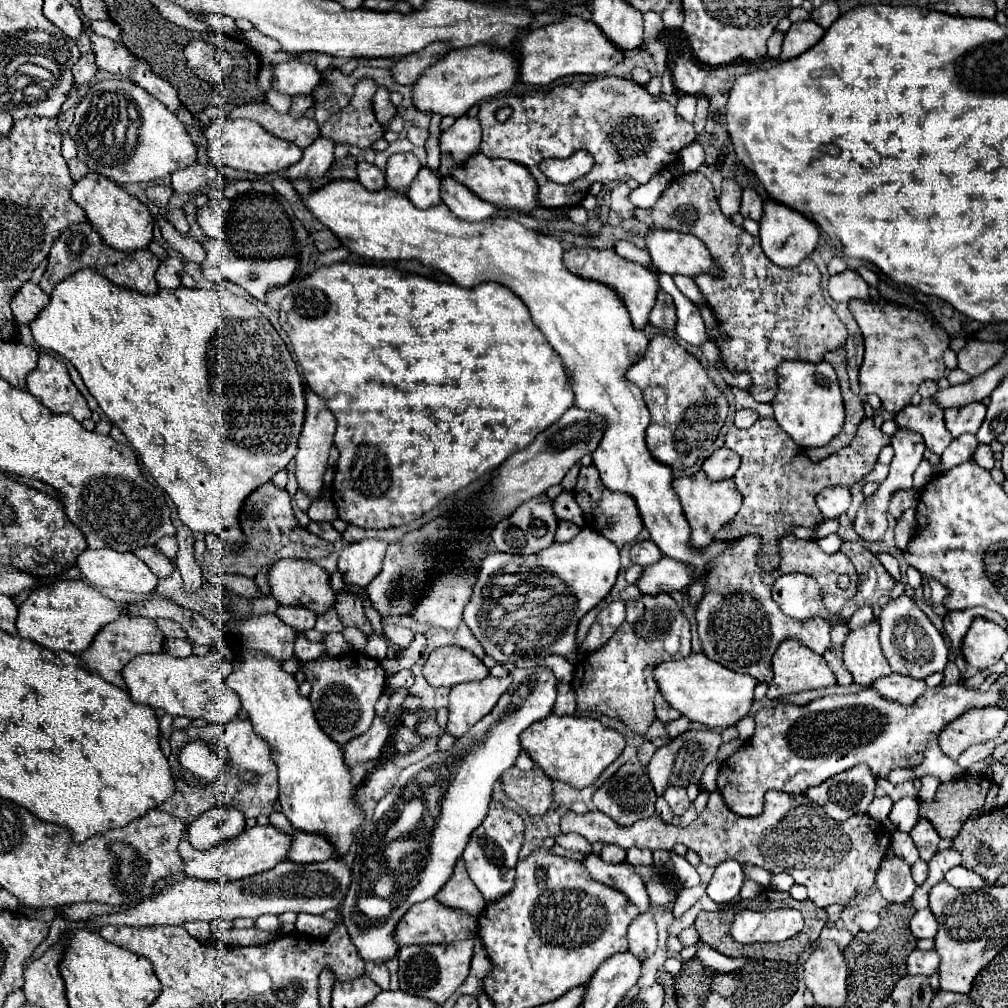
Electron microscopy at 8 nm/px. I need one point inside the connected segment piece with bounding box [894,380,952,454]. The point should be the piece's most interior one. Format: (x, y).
(926, 418)

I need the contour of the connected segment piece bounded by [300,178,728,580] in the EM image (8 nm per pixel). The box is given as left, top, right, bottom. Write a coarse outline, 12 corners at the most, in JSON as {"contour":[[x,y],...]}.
{"contour":[[332,180],[300,196],[352,254],[420,260],[530,310],[608,428],[592,452],[664,556],[706,574],[626,380],[648,348],[554,236]]}

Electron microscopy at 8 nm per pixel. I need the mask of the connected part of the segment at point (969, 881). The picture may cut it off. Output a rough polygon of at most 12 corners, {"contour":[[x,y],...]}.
{"contour":[[956,866],[946,882],[956,888],[982,888],[986,882],[972,870]]}

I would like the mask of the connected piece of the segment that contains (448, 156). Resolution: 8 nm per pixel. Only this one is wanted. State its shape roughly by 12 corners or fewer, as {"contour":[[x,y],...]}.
{"contour":[[460,116],[440,136],[440,172],[448,176],[482,142],[478,118]]}

